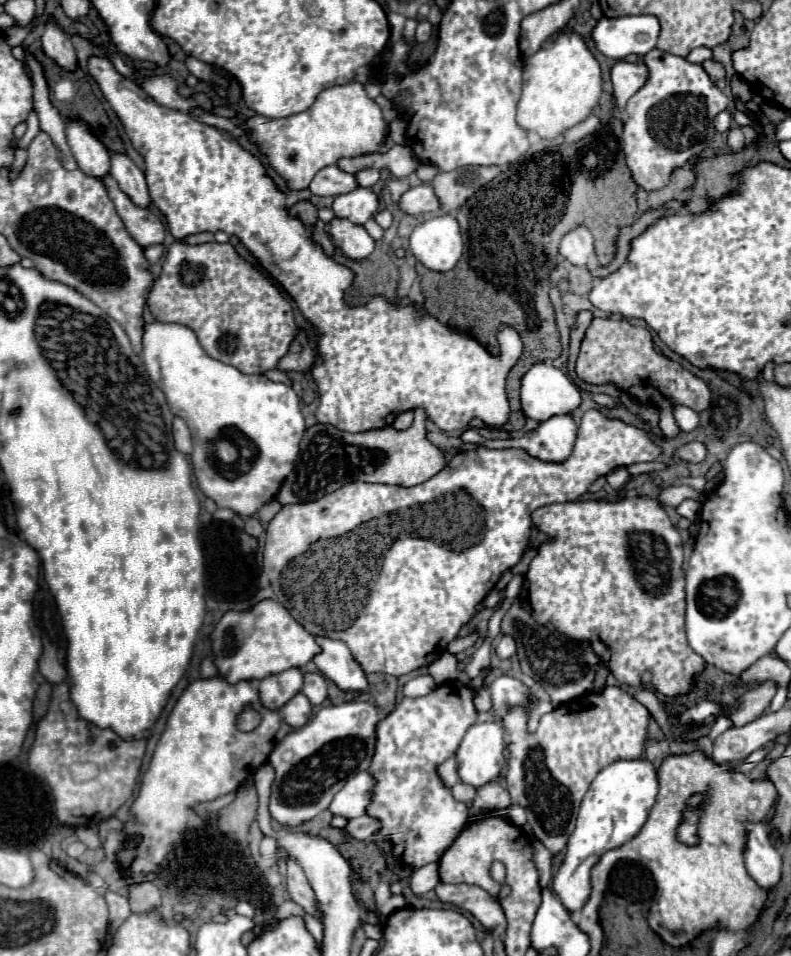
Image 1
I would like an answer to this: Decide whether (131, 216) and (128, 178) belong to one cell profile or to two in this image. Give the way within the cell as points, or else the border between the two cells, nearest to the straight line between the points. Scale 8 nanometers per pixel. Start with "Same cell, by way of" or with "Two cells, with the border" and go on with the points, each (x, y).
Two cells, with the border (110, 174), (118, 182), (118, 186), (123, 190), (123, 193), (126, 193), (136, 206), (139, 206), (141, 209), (150, 210)

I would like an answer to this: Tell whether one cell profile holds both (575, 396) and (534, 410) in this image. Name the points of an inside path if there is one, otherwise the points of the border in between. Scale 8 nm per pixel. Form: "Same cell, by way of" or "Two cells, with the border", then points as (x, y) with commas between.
Same cell, by way of (554, 398)

